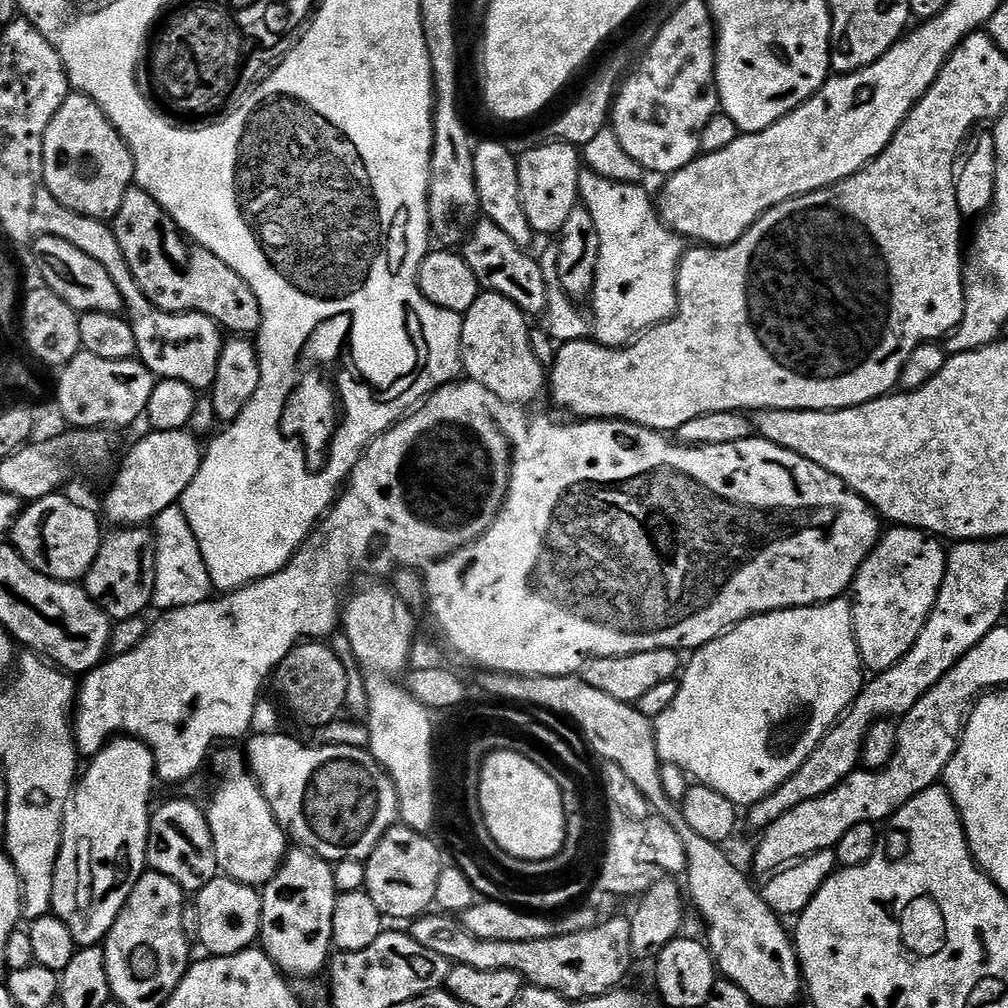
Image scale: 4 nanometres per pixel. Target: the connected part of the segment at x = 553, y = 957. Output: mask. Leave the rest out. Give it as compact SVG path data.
M425 914L417 916L410 924L414 942L442 954L453 965L474 966L474 970L514 970L524 977L531 987L554 990L569 1002L605 996L619 989L628 976L628 967L634 964L630 950L631 919L627 915L601 919L593 928L574 934L542 938L534 942L490 942L474 938L452 914Z

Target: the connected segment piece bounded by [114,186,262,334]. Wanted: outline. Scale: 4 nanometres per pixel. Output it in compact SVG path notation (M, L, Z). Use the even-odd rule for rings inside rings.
M135 186L129 188L126 198L122 198L122 206L118 210L114 221L118 246L122 246L122 254L146 298L154 306L164 312L197 312L209 316L216 321L221 329L232 334L255 334L262 322L262 310L258 306L258 298L254 290L250 290L248 283L237 272L230 270L222 258L218 258L201 244L186 242L186 237L180 227L172 221L170 214L158 206L154 198L146 190Z

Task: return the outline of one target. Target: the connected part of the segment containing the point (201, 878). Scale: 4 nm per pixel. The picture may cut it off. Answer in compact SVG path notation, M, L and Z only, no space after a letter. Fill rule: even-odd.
M168 800L158 808L148 821L147 867L173 880L185 893L201 892L218 876L214 838L210 834L205 809L201 805L199 808L192 800Z

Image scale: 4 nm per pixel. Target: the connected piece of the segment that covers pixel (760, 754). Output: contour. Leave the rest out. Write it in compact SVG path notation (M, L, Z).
M841 598L838 600L828 600L825 604L813 606L811 608L787 608L786 610L778 610L777 612L767 612L761 616L751 616L749 620L744 620L741 624L736 624L734 627L727 629L720 639L712 640L709 644L704 644L701 648L695 649L695 651L691 653L692 661L690 661L689 664L687 661L686 667L683 669L682 675L679 677L680 689L678 690L678 698L674 698L674 702L670 702L670 706L666 710L662 710L662 714L655 717L654 720L656 745L658 746L658 754L660 755L661 761L665 764L678 766L682 771L687 772L693 781L710 786L714 790L718 790L718 794L730 798L730 802L737 806L754 805L762 798L769 796L774 790L778 790L778 786L782 786L782 782L786 782L792 777L802 766L802 762L806 762L806 758L810 758L810 754L822 743L824 736L830 729L832 729L837 720L848 711L849 706L851 706L856 700L856 695L866 683L866 672L860 663L860 651L856 645L856 627L852 621L852 606L853 601L851 599Z

